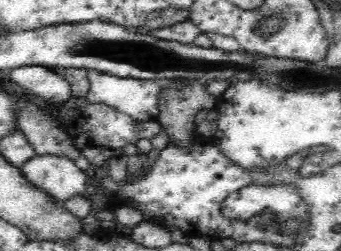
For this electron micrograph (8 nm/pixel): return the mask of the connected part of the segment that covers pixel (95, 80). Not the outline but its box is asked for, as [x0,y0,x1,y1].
[87,70,157,122]

